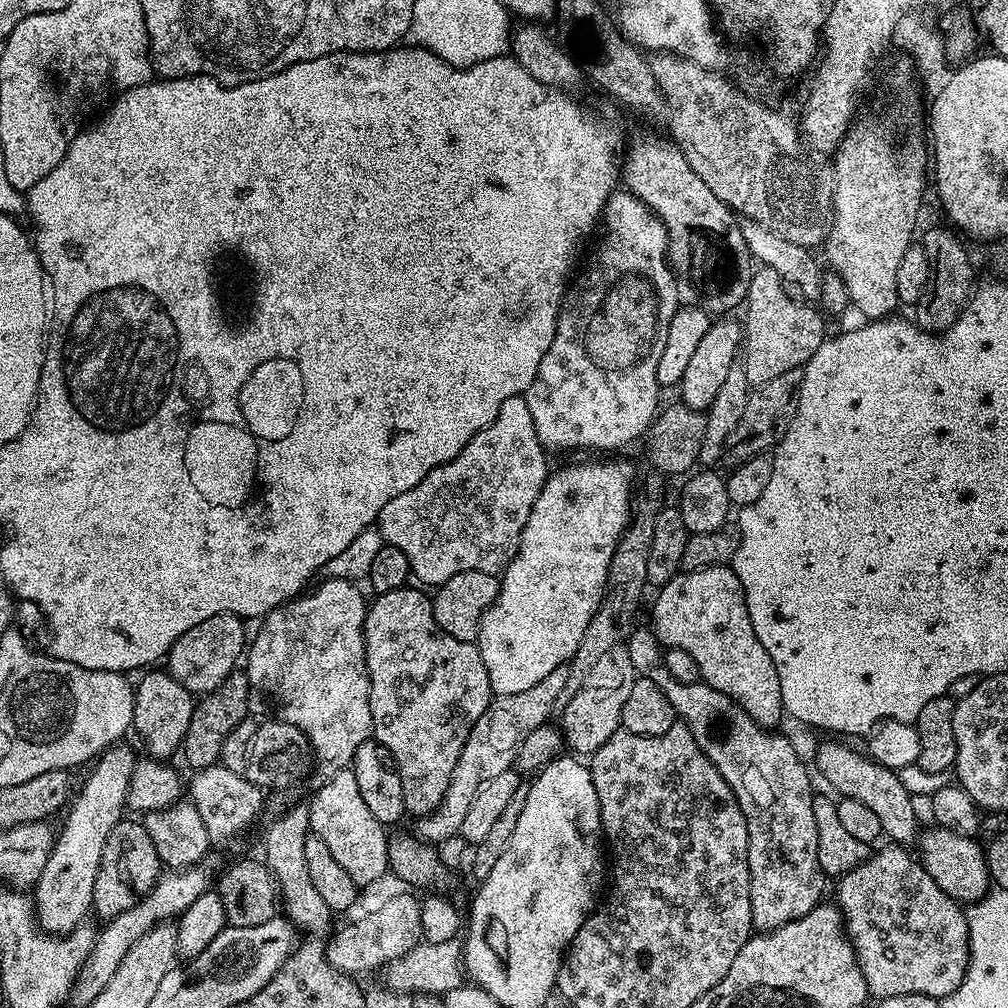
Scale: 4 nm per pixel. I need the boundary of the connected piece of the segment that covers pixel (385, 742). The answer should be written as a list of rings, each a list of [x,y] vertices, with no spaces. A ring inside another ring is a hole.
[[[405,586],[398,590],[379,593],[368,605],[368,613],[364,619],[364,649],[366,650],[366,666],[368,667],[368,681],[370,682],[370,718],[372,719],[372,736],[394,758],[396,769],[400,771],[402,778],[402,790],[404,791],[404,811],[413,817],[430,816],[440,805],[442,798],[446,794],[446,788],[450,786],[450,774],[454,774],[454,766],[458,763],[458,754],[462,754],[462,746],[466,746],[466,738],[470,738],[470,730],[474,730],[474,722],[482,718],[482,714],[488,709],[494,697],[490,678],[486,674],[486,666],[482,662],[482,654],[479,647],[473,642],[462,642],[458,638],[450,638],[442,626],[434,618],[432,601],[429,593],[419,587]]]

